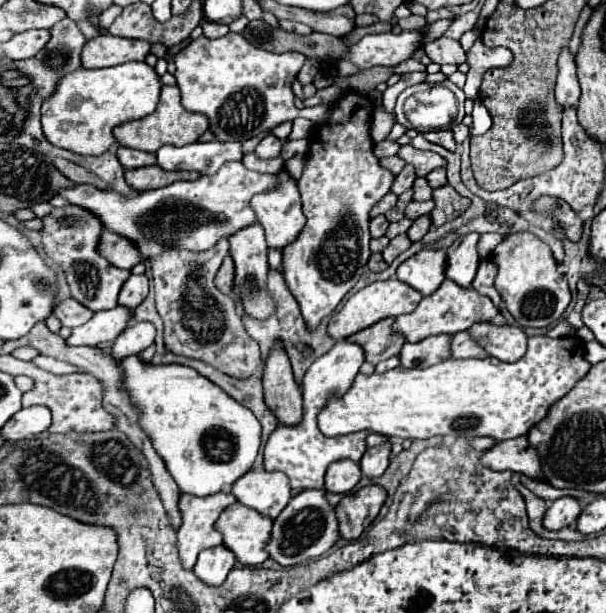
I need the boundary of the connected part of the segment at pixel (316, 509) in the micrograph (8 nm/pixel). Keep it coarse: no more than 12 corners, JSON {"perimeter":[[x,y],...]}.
{"perimeter":[[323,490],[291,498],[267,554],[281,566],[323,556],[339,538]]}

